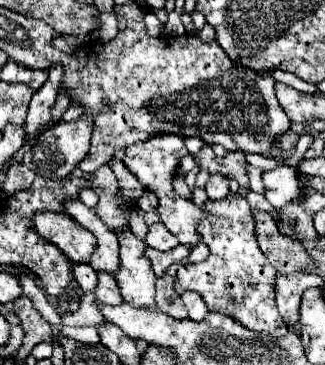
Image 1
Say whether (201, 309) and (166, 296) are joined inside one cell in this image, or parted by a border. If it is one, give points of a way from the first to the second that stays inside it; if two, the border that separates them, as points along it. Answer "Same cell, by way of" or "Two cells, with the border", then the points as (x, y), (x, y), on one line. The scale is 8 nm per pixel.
Two cells, with the border (181, 295), (181, 300), (183, 301), (183, 304), (185, 304), (185, 308), (187, 308), (188, 317)

